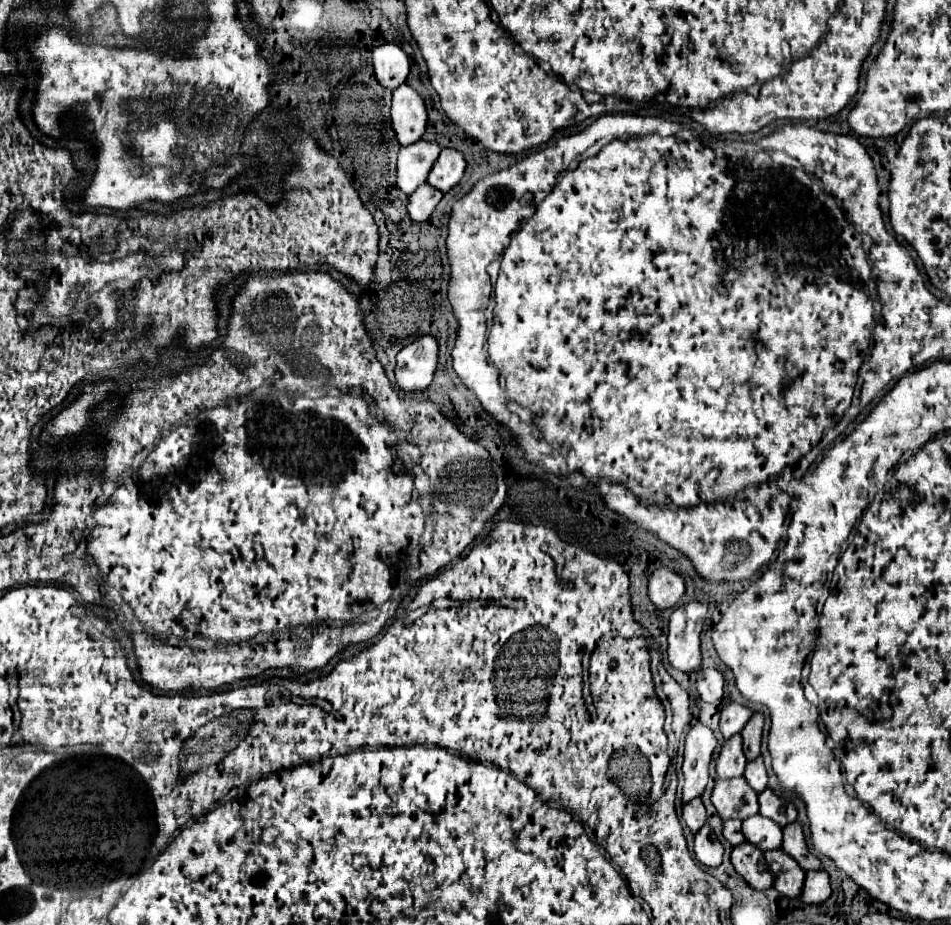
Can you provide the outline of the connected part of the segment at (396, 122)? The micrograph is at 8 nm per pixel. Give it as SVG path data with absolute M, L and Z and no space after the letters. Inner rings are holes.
M403 83L393 91L391 103L391 129L397 133L401 147L419 141L425 133L427 109L421 95Z

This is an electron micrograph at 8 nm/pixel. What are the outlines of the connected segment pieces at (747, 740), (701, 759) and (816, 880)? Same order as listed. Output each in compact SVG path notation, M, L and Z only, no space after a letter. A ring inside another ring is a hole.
M755 713L741 733L747 761L755 761L755 757L761 755L761 735L763 735L763 715Z
M695 725L687 733L685 741L685 761L683 761L683 803L701 797L709 781L709 763L717 739L713 731L705 725Z
M811 871L805 873L805 885L801 893L801 901L805 905L815 905L823 903L831 897L831 885L829 885L829 875L825 871Z

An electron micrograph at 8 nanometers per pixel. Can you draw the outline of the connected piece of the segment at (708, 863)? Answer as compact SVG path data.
M703 825L703 829L699 829L699 833L695 833L695 857L701 865L705 867L719 867L721 865L721 857L723 857L723 845L719 843L719 839L715 837L715 833L711 831L709 825Z

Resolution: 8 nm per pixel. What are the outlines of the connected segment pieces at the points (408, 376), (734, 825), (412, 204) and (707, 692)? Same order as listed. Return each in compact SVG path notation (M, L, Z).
M425 335L399 351L395 379L397 385L407 393L423 391L431 385L435 369L437 369L437 339Z
M735 819L723 821L723 837L725 837L733 847L741 845L741 843L745 841L745 837L743 837L743 833L741 833L741 821L735 821Z
M429 183L419 185L419 189L415 189L409 195L409 203L407 203L407 213L411 217L411 221L415 223L423 223L431 217L435 205L441 201L443 193L437 191L435 187L431 187Z
M701 667L697 671L697 691L703 701L715 703L723 699L723 685L725 685L725 679L717 669Z

